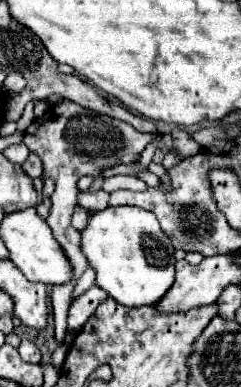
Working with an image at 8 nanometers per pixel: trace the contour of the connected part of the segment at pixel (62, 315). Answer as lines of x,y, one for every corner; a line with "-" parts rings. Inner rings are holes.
62,101
52,105
42,117
34,119
32,125
24,133
24,145
38,153
44,163
44,177
54,177
56,189
50,197
52,207
48,215
48,225
54,233
54,239
60,243
64,255
68,255
68,261
72,263
72,283
64,283
60,287
52,287
52,313
54,313
54,327
56,327
56,341
64,341
66,333
66,317
72,303
72,293
76,287
76,281
86,271
88,261
80,253
80,231
76,231
70,223
72,209
76,205
76,181
82,175
92,175
90,171
98,171
98,175
106,167
114,167
118,163
134,163
140,153
156,139
158,133
140,133
130,123
124,123
120,119
112,119
108,115
100,115
96,111
88,111
86,107
80,107
72,101

